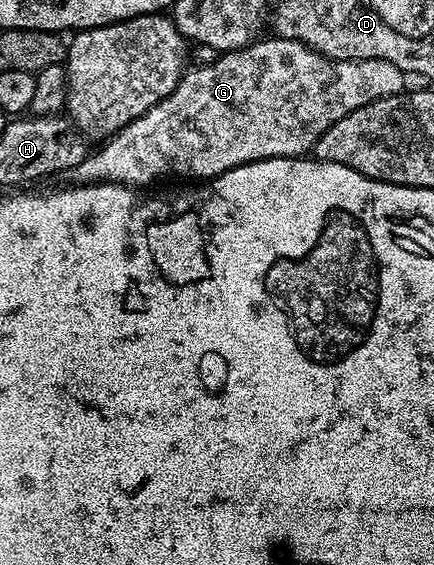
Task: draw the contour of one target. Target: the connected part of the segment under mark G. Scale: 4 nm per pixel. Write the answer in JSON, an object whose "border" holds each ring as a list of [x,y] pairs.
{"border":[[[270,36],[264,42],[256,41],[254,44],[244,46],[241,50],[228,50],[220,53],[219,58],[213,64],[208,66],[196,65],[195,70],[188,69],[180,78],[179,82],[169,92],[169,96],[162,98],[149,112],[142,114],[137,120],[133,120],[125,128],[121,128],[116,134],[111,135],[102,143],[99,151],[88,153],[81,164],[77,164],[69,172],[69,178],[75,184],[90,184],[93,182],[120,182],[122,186],[132,188],[151,188],[154,182],[163,182],[166,178],[199,178],[195,180],[210,180],[221,177],[225,172],[237,168],[241,164],[250,162],[260,162],[266,158],[301,158],[310,155],[315,149],[317,140],[341,120],[341,116],[349,116],[357,108],[361,108],[370,102],[376,102],[379,98],[388,98],[391,94],[404,93],[403,78],[404,71],[394,66],[391,62],[385,60],[337,60],[336,58],[326,58],[324,54],[318,54],[313,48],[301,44],[292,38],[280,38]]]}

